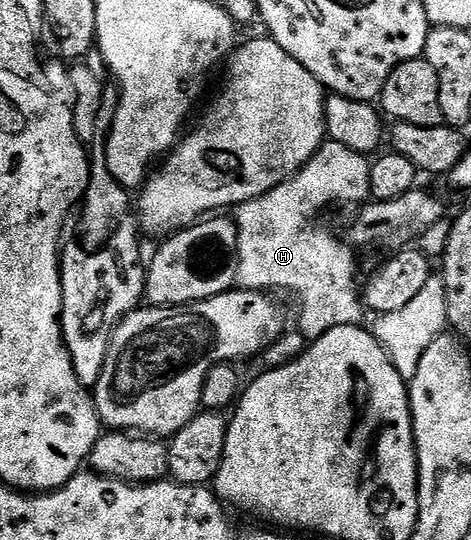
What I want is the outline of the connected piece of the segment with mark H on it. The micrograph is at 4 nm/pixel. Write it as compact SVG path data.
M328 139L290 180L235 210L240 251L239 288L285 289L293 293L300 304L300 329L309 342L318 340L334 327L361 324L362 293L358 285L356 289L353 246L347 240L332 237L330 230L312 220L335 201L367 202L372 191L371 170L365 154Z

